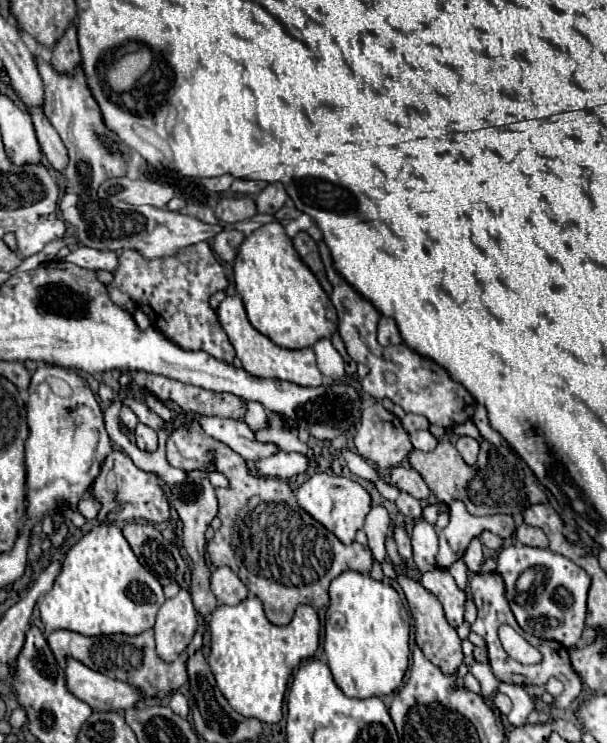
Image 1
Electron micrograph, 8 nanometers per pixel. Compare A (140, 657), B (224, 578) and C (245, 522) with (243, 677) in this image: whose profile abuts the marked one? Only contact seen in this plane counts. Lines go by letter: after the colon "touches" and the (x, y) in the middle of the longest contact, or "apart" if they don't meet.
A: apart
B: touches (235, 604)
C: touches (291, 618)

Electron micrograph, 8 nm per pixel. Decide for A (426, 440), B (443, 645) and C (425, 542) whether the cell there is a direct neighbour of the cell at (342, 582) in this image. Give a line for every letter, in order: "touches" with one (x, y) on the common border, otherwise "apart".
A: apart
B: touches (410, 618)
C: apart

